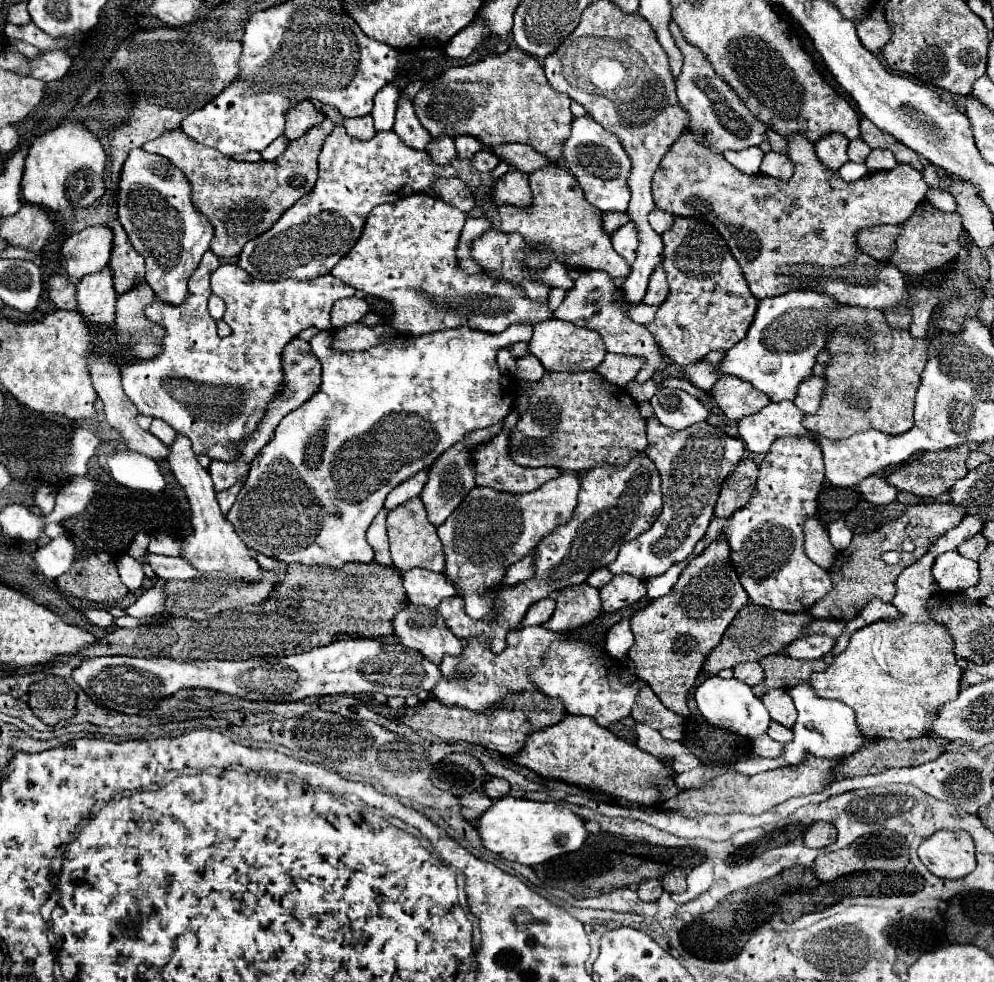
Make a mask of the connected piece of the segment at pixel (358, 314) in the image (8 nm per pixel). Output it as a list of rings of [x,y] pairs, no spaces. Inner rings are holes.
[[[352,296],[352,298],[342,298],[338,300],[334,306],[332,306],[332,328],[344,328],[348,324],[354,324],[358,322],[364,314],[368,312],[368,304],[366,300],[358,298],[358,296]]]

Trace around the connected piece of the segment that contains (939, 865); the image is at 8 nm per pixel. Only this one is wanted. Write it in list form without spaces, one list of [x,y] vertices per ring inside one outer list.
[[[940,830],[926,838],[918,856],[938,878],[964,878],[976,868],[976,850],[968,832]]]

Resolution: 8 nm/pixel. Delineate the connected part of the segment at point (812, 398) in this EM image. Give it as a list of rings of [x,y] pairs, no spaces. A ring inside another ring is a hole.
[[[810,376],[806,378],[796,392],[794,404],[804,412],[804,414],[814,414],[818,410],[820,404],[820,396],[822,396],[822,384],[824,380],[818,376]]]

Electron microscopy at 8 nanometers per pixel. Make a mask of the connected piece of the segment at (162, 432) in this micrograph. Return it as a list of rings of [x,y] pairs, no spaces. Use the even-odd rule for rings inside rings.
[[[154,418],[152,426],[150,426],[150,432],[152,432],[156,438],[160,438],[166,446],[170,446],[170,444],[176,440],[174,428],[172,428],[170,424],[166,424],[164,420],[160,420],[160,418]]]

